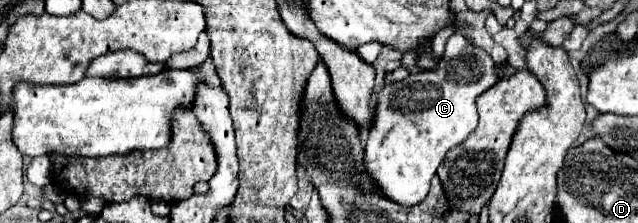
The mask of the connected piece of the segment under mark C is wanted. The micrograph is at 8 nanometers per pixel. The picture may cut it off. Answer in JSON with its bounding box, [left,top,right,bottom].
[365,32,499,206]

